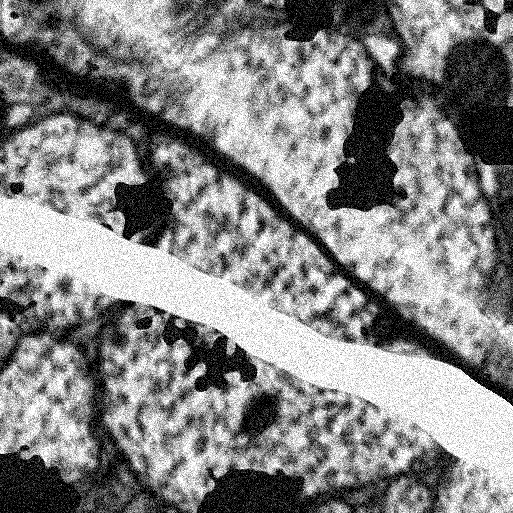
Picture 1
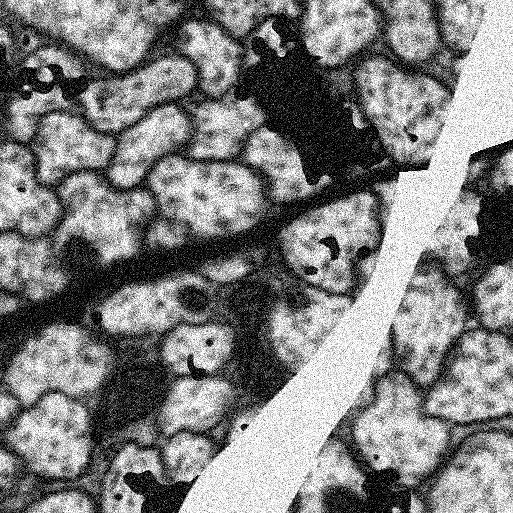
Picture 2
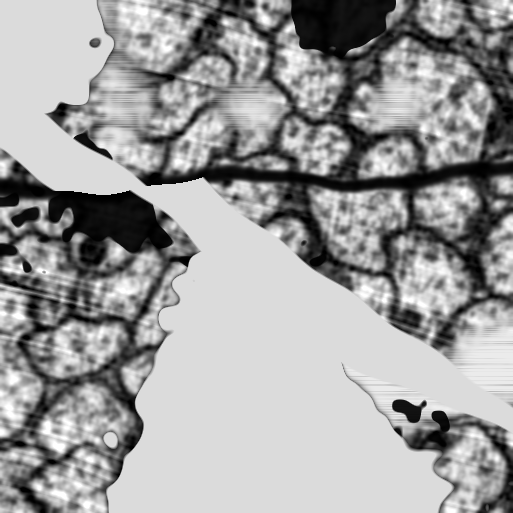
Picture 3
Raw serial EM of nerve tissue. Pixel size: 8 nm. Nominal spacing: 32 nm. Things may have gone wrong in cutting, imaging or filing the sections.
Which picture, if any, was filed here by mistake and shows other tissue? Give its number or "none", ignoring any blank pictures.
1

